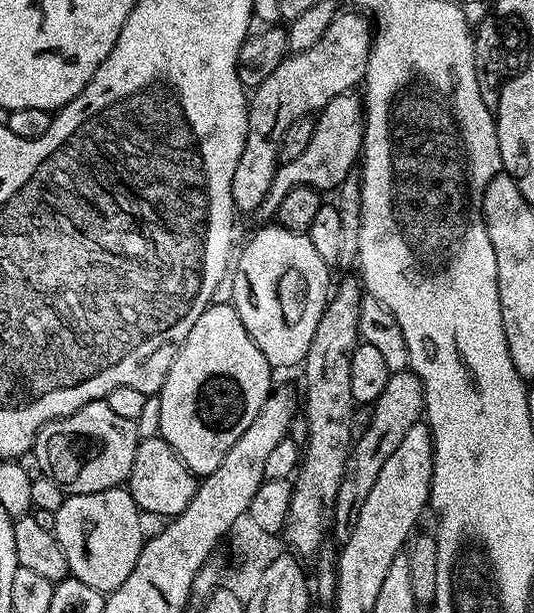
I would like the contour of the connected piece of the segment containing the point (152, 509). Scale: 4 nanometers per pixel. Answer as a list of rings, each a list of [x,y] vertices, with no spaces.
[[[147,435],[137,447],[137,455],[133,455],[131,474],[127,476],[125,488],[133,495],[137,507],[144,514],[156,513],[162,519],[170,519],[181,515],[195,494],[196,474],[185,467],[185,463],[169,447],[169,443],[158,435]]]

